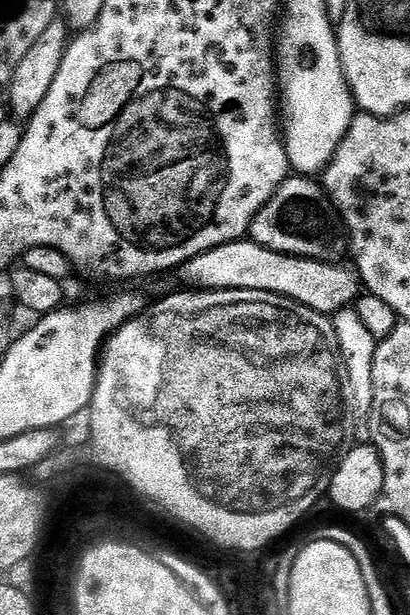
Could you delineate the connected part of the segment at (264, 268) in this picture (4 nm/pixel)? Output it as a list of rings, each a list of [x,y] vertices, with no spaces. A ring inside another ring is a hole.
[[[253,241],[225,243],[208,249],[184,264],[191,284],[207,291],[267,291],[287,295],[308,309],[333,317],[347,310],[360,294],[360,280],[349,266],[337,267],[334,261],[303,259],[301,255],[285,255],[262,247]]]

